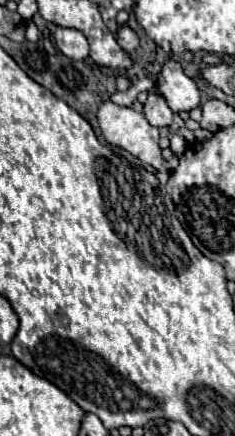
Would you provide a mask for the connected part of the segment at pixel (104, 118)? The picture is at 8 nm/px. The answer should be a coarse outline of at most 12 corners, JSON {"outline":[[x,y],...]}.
{"outline":[[106,101],[98,123],[110,145],[122,147],[162,173],[182,154],[165,161],[160,133],[142,113]]}

